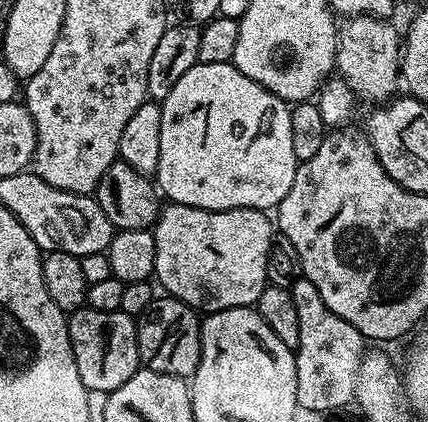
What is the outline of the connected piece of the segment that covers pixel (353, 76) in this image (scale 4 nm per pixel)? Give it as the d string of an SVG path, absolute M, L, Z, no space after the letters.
M351 16L341 24L338 32L335 70L339 78L349 85L357 98L382 103L398 89L401 70L401 34L389 20L374 16Z

